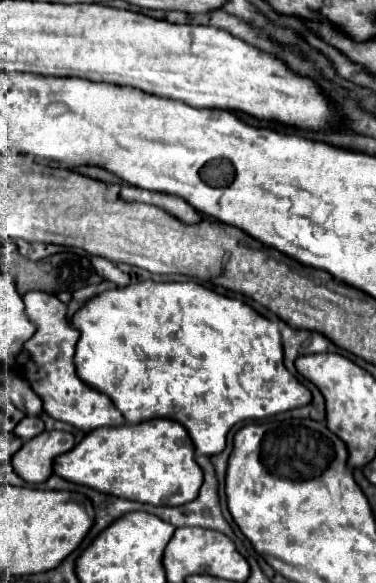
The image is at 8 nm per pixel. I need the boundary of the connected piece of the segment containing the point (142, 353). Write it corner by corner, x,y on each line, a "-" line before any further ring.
145,280
145,282
137,282
137,284
129,284
125,288
113,288
113,290
105,290
97,296
93,296
83,308
79,308
75,312
75,316
71,318
71,324
81,332
79,342
77,342
77,352
75,352
75,370
77,376
91,388
99,390
101,394
109,396
111,402
117,406
117,410
123,414
123,418
129,424
135,422
143,422
149,418
169,418
175,420
179,424
185,426
185,430
189,432
195,452
197,454
205,454
205,456
215,456
225,448
225,440
227,440
227,432
241,420
261,420
261,418
269,418
275,416
279,412
287,412
299,406
305,406
311,402
311,392
299,384
299,380
289,374
289,370
283,366
283,348
281,348
281,334
277,330
277,326
273,322
269,322
267,318
263,318
261,314
257,314
251,306
247,306
241,300
235,298
227,298
221,296
201,284
195,282
159,282
155,284
153,280

